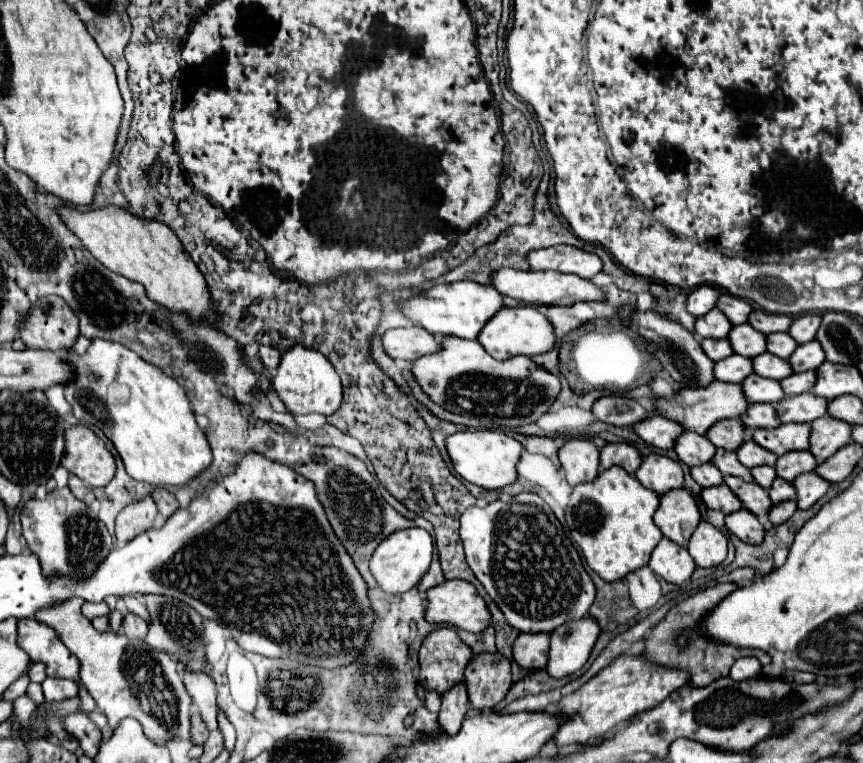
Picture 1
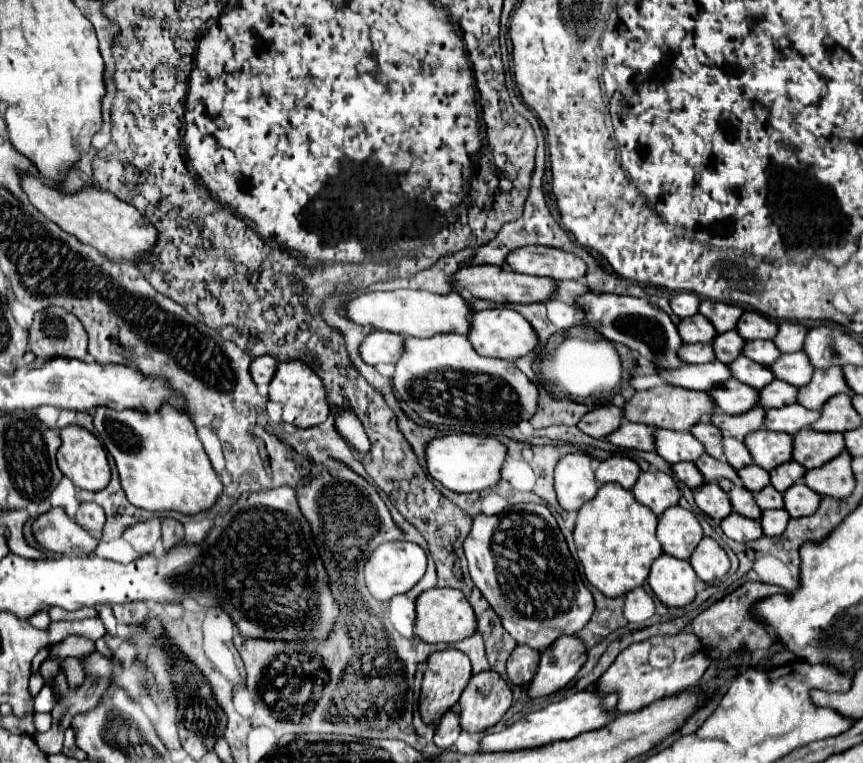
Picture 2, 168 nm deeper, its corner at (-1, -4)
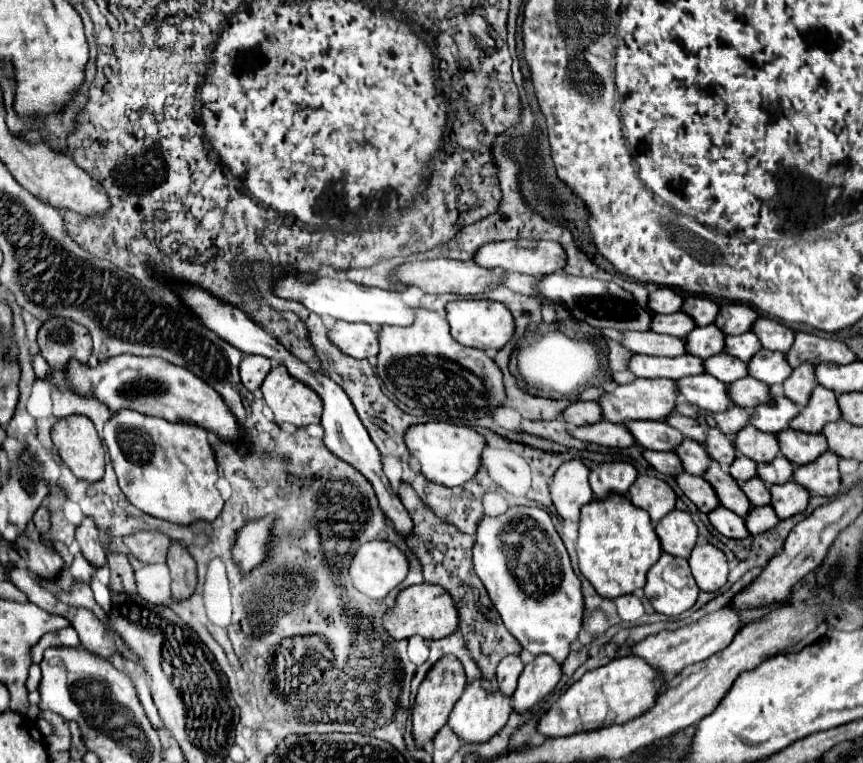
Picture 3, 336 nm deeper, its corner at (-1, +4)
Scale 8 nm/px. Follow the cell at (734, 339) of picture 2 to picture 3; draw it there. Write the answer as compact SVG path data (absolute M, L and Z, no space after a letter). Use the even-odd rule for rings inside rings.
M710 324L710 326L704 326L704 328L694 328L684 338L684 344L686 344L686 354L698 356L698 358L708 358L708 356L722 352L724 334L720 332L720 328Z

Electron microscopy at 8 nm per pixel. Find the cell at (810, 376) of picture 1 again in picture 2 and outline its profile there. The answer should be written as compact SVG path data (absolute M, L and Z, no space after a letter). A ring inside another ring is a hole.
M774 380L772 384L768 384L760 390L760 406L782 408L782 406L794 404L796 396L798 396L796 386L784 382L784 380Z

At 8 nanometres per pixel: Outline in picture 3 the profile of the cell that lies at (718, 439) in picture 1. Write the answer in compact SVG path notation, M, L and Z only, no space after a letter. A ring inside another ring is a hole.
M672 414L672 416L666 416L662 422L666 422L666 424L670 424L672 428L676 428L676 430L680 430L682 432L682 436L686 436L686 438L692 438L692 440L696 440L696 442L704 442L704 436L706 436L706 430L704 430L704 426L700 426L696 420L692 420L692 418L686 418L686 416L680 416L680 414Z

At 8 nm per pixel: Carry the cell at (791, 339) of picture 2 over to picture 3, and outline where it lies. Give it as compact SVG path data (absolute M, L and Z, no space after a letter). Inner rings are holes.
M756 318L752 332L758 336L762 348L772 352L788 352L794 340L794 332L772 318Z

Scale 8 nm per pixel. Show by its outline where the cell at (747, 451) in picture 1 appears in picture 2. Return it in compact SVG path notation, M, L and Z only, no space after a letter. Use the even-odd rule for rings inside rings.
M730 436L724 438L724 454L726 454L726 460L732 464L732 468L736 470L752 464L752 456L748 454L746 444L736 438L730 438Z

